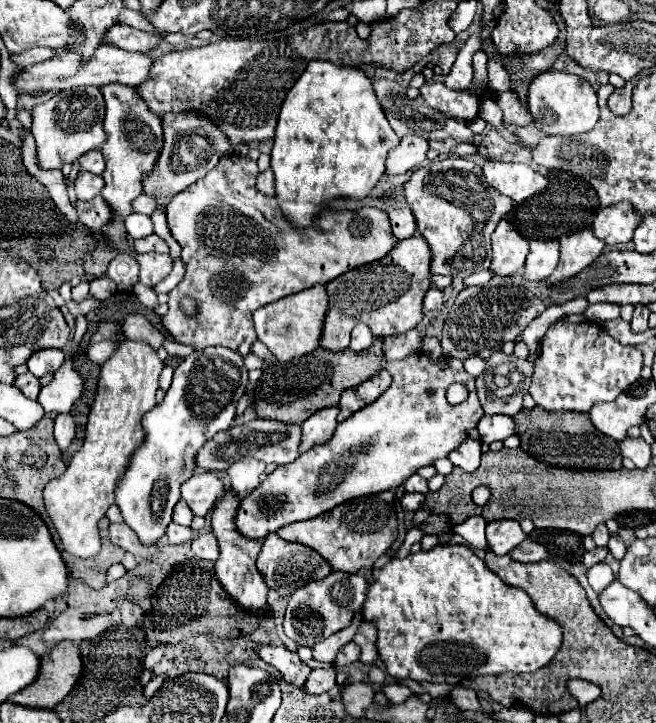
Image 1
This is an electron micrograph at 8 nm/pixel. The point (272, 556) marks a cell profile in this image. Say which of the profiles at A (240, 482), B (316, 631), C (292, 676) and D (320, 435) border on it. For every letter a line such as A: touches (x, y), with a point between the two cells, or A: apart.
A: apart
B: touches (310, 582)
C: apart
D: apart

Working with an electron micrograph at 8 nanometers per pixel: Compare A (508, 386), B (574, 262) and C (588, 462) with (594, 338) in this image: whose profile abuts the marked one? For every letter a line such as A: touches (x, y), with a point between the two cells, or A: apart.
A: touches (531, 376)
B: apart
C: touches (561, 411)

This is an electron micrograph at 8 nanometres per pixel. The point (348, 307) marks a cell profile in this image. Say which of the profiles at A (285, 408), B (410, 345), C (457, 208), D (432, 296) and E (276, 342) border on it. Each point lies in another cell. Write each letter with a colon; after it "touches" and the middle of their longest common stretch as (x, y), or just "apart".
A: touches (333, 350)
B: touches (399, 333)
C: touches (430, 251)
D: touches (423, 299)
E: touches (325, 315)

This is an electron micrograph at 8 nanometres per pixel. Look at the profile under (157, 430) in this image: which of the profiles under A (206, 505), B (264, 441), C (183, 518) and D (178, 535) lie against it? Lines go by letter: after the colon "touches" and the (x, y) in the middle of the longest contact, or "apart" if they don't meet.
A: touches (185, 481)
B: touches (205, 442)
C: touches (173, 509)
D: touches (166, 529)

